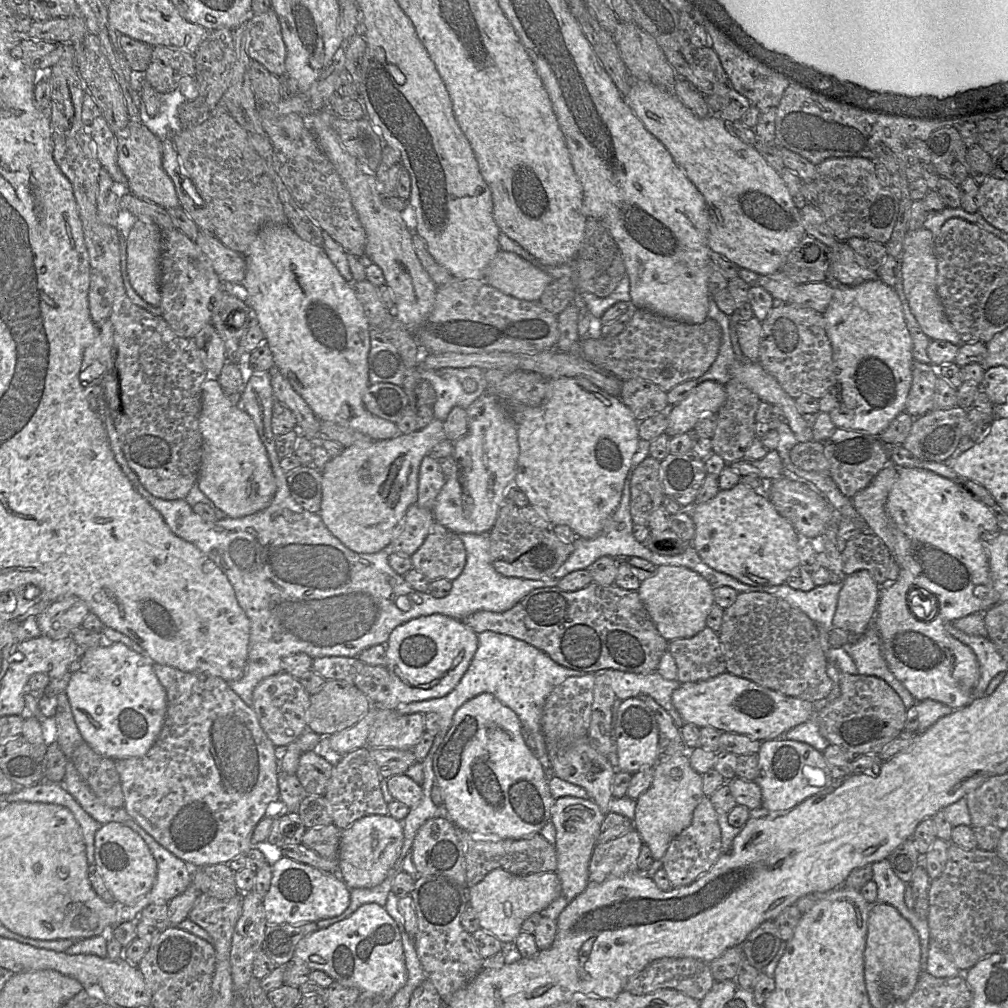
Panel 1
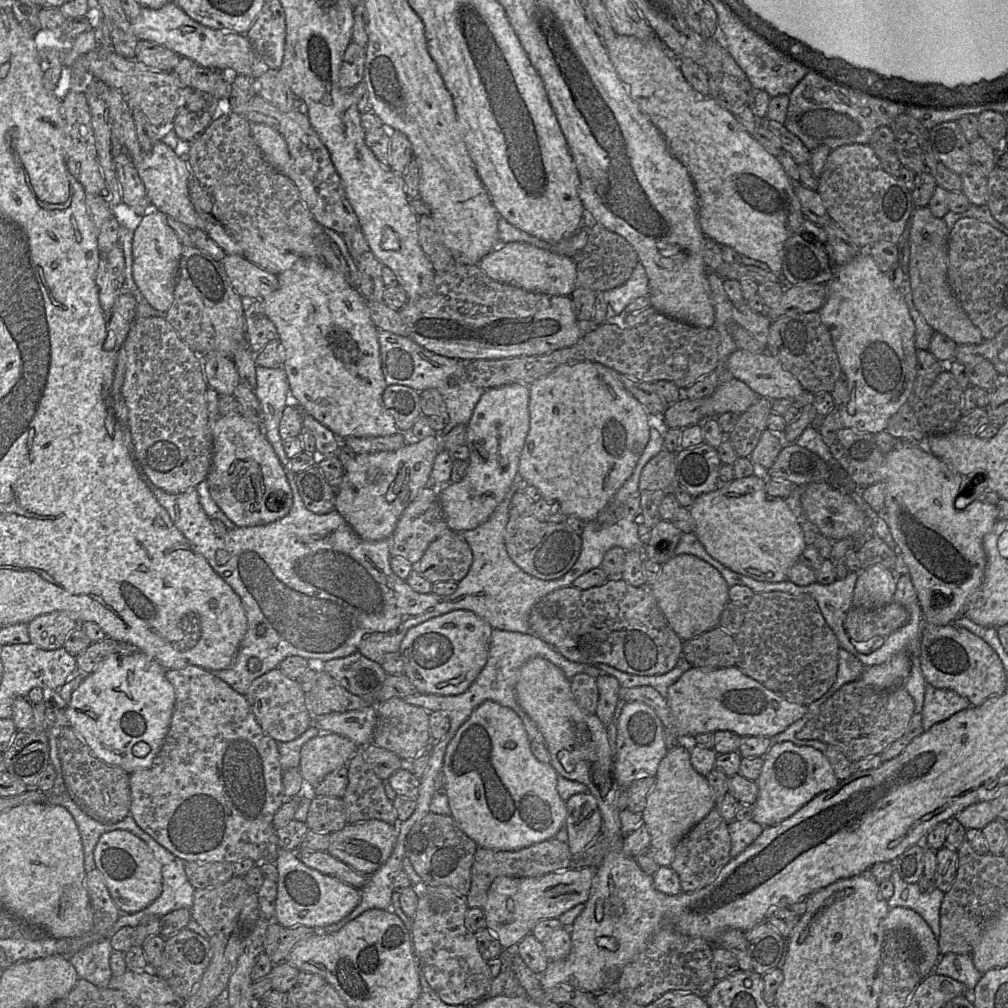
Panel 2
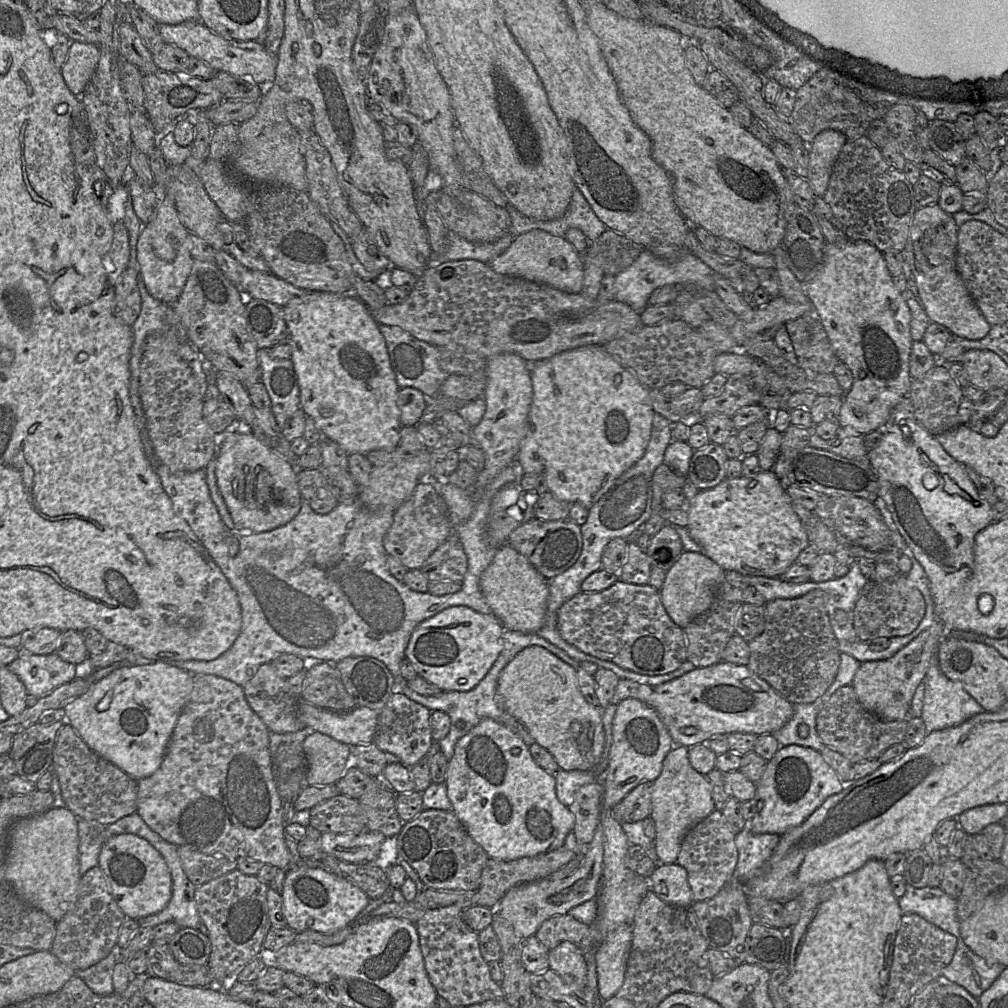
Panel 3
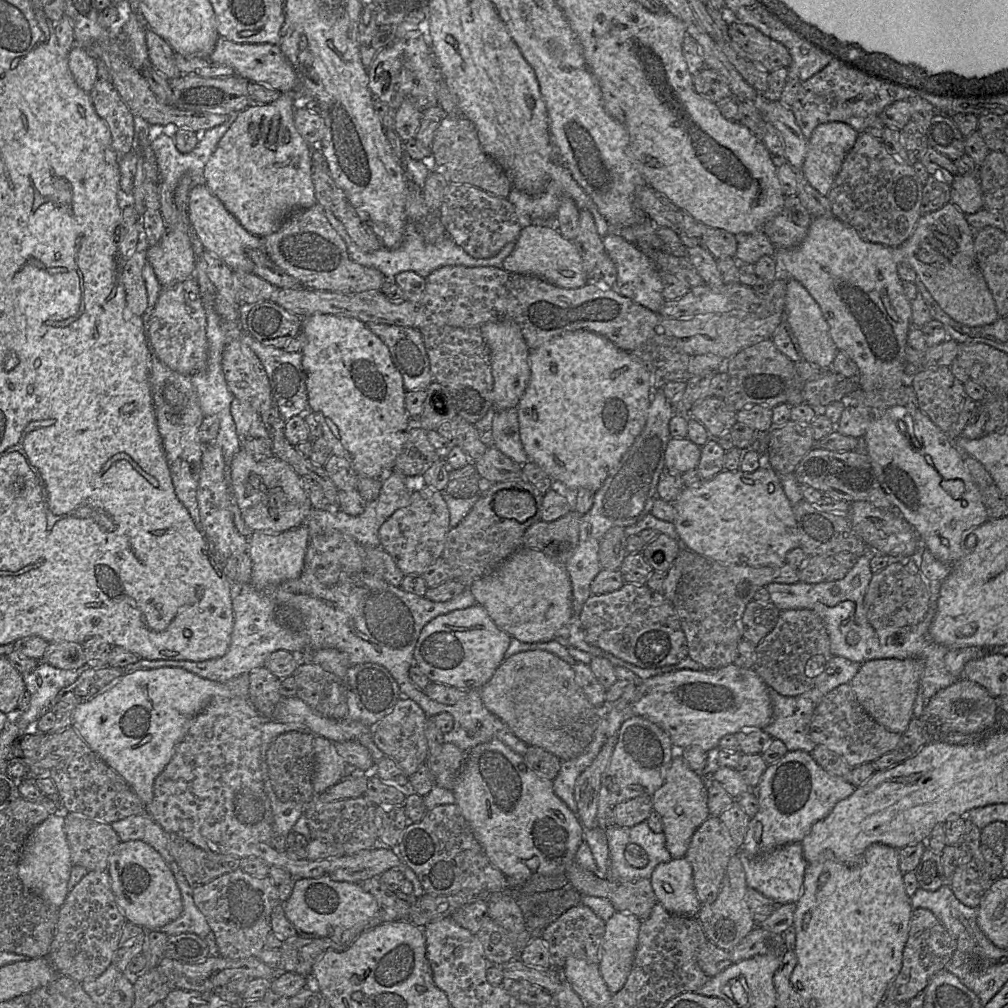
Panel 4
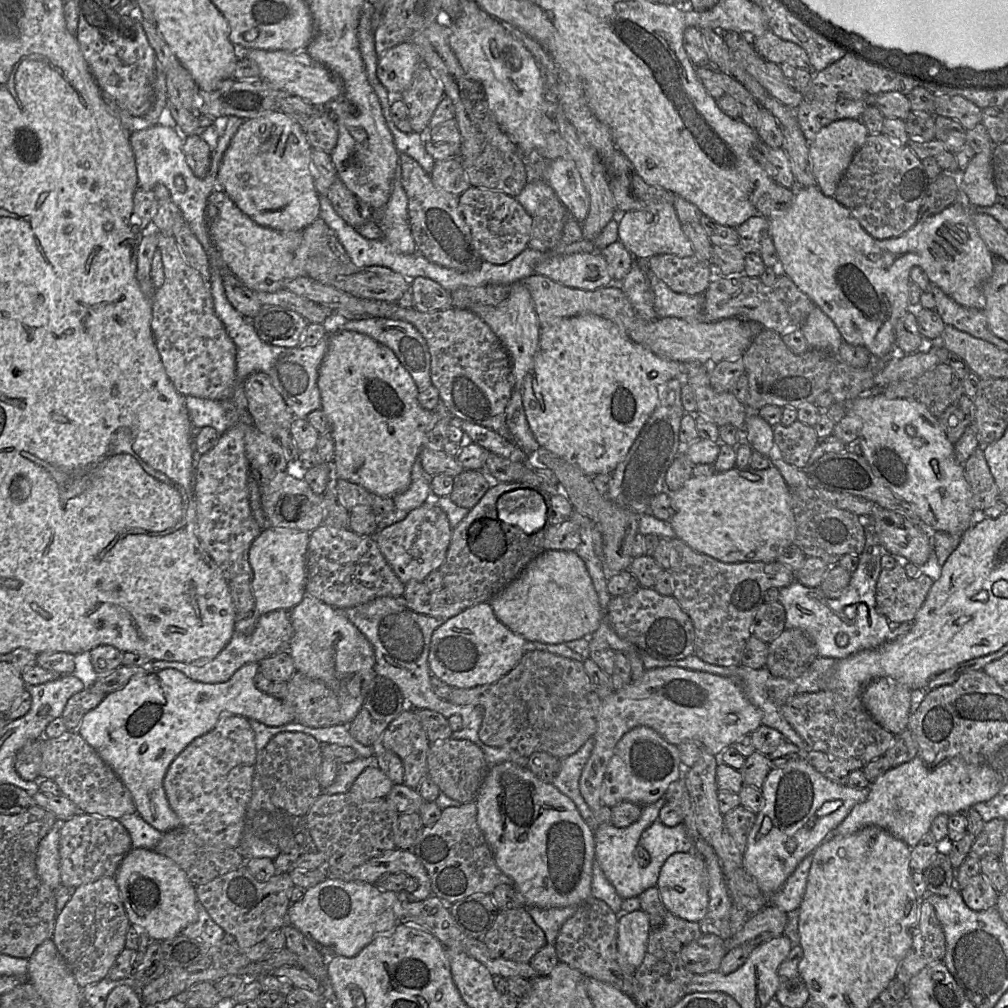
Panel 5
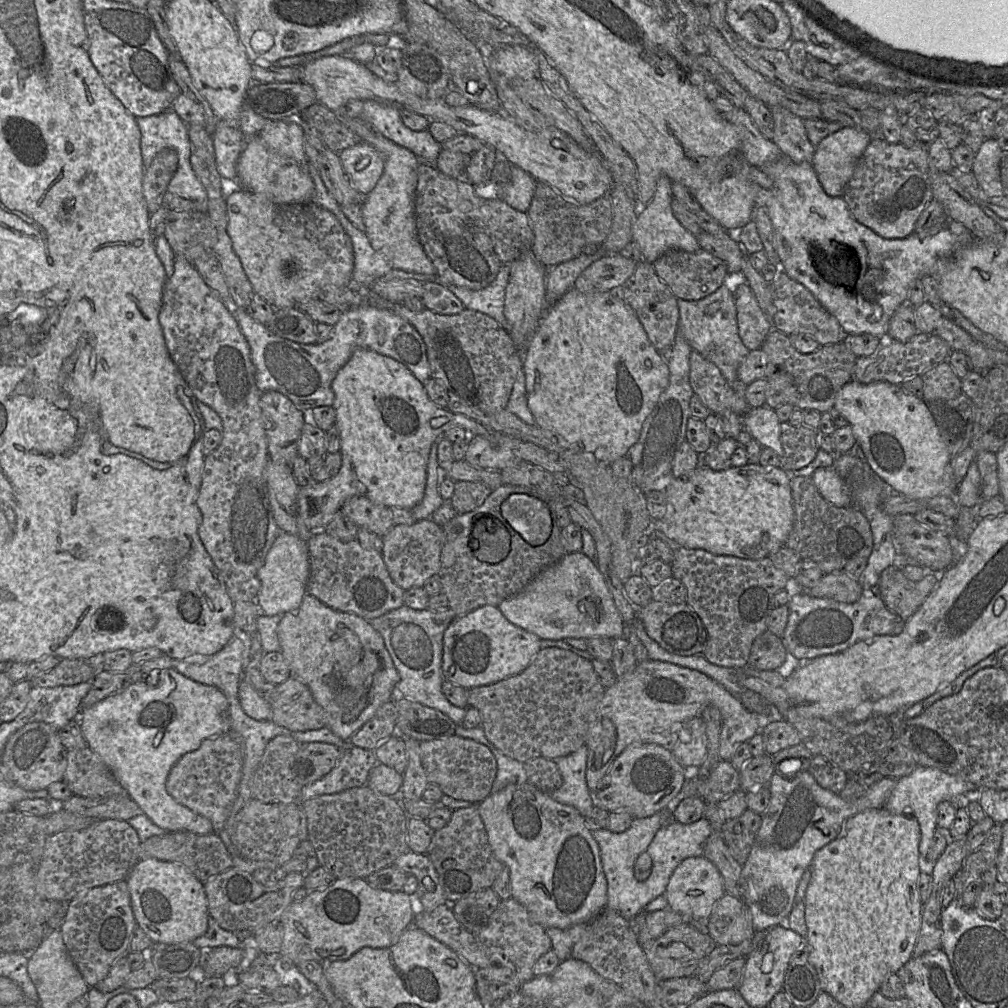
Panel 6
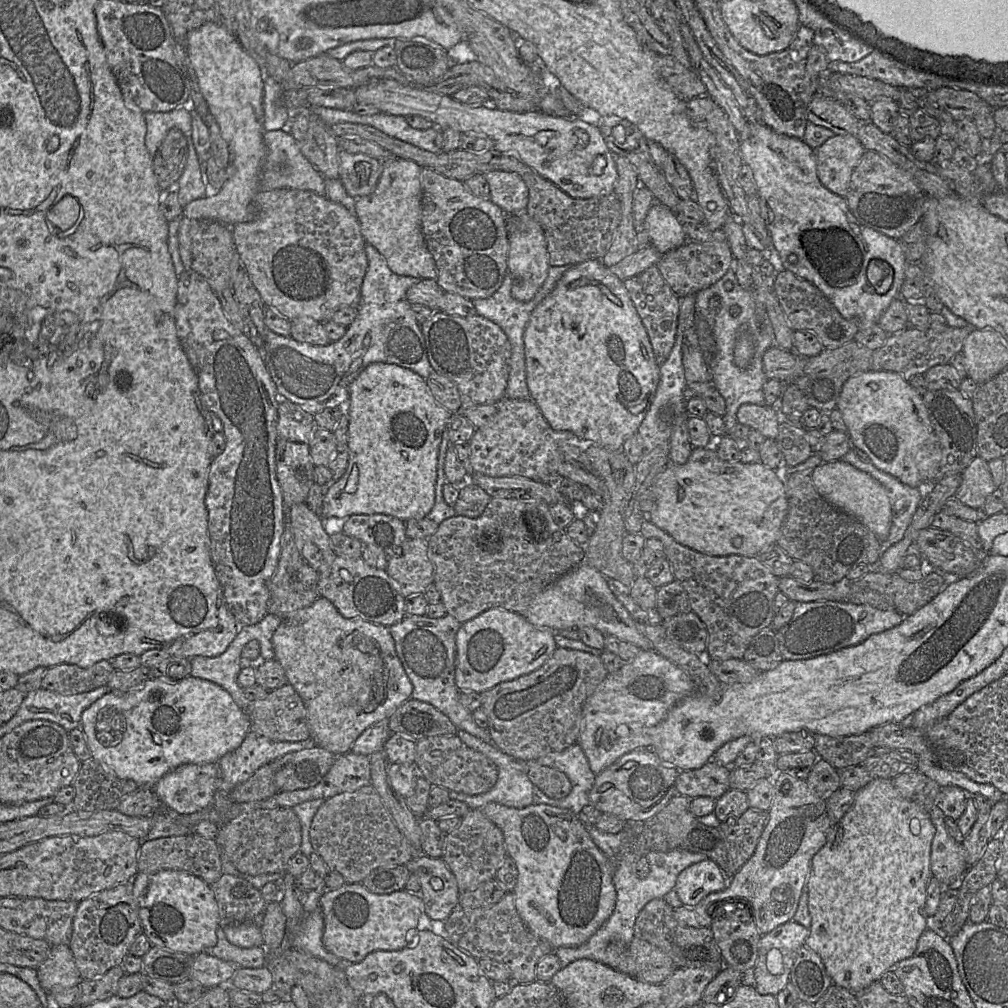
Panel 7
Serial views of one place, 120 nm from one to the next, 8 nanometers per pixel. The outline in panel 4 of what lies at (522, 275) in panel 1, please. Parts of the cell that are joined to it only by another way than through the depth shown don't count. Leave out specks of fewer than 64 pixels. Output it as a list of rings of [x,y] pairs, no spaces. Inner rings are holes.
[[[532,224],[522,229],[514,243],[514,250],[503,261],[501,269],[511,273],[538,277],[564,289],[577,289],[588,283],[582,258],[574,242],[565,239],[558,230],[539,224]]]

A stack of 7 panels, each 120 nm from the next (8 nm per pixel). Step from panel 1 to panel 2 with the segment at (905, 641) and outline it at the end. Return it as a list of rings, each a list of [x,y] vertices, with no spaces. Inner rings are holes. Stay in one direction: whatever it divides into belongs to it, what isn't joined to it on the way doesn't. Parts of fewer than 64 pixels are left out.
[[[953,624],[923,626],[919,661],[928,684],[956,692],[967,698],[971,706],[980,706],[1007,690],[1007,672],[997,653],[980,637]]]

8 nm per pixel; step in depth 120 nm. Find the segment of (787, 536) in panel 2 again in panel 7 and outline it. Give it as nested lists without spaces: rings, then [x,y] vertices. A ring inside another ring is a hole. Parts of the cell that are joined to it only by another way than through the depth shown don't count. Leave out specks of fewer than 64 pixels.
[[[710,443],[705,448],[694,448],[684,465],[673,464],[657,476],[655,481],[655,492],[658,498],[657,508],[650,514],[644,513],[644,520],[650,520],[654,525],[670,534],[678,543],[703,554],[710,556],[741,555],[757,557],[776,545],[781,536],[782,525],[788,512],[786,485],[779,479],[777,472],[768,466],[762,463],[724,461],[718,457],[715,448],[716,446],[710,445]]]

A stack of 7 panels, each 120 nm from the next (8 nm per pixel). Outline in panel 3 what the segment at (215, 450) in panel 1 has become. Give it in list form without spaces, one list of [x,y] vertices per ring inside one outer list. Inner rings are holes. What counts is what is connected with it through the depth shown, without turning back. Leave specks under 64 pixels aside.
[[[231,432],[218,439],[217,486],[236,532],[266,532],[291,521],[301,509],[295,464],[284,460],[249,432]]]

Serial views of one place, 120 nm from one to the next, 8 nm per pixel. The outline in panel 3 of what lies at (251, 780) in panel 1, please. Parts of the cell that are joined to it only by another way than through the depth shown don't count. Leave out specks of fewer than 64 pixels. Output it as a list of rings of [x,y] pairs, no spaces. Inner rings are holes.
[[[193,674],[193,687],[188,700],[181,711],[168,747],[159,768],[150,776],[137,780],[137,811],[147,826],[167,842],[176,846],[185,846],[206,855],[225,857],[230,860],[247,858],[263,864],[270,864],[288,872],[299,866],[320,866],[318,861],[303,859],[292,855],[285,844],[285,804],[283,803],[273,775],[270,754],[270,731],[260,717],[249,706],[243,688],[234,682],[210,674]]]

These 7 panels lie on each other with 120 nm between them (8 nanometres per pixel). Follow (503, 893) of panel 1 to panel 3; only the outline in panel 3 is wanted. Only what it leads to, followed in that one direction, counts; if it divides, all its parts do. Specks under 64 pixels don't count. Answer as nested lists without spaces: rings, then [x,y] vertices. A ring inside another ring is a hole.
[[[599,820],[594,838],[587,846],[583,863],[573,875],[560,880],[543,878],[532,882],[520,883],[504,894],[495,910],[513,925],[516,934],[522,939],[533,936],[541,924],[549,918],[566,914],[572,908],[591,899],[596,899],[601,886],[603,858],[604,833]]]

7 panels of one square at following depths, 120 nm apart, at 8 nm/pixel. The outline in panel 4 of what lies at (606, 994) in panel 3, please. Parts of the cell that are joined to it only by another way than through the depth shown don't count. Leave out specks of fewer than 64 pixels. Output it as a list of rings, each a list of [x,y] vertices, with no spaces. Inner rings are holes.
[[[616,912],[608,921],[601,946],[599,970],[612,995],[620,991],[631,972],[642,920]]]

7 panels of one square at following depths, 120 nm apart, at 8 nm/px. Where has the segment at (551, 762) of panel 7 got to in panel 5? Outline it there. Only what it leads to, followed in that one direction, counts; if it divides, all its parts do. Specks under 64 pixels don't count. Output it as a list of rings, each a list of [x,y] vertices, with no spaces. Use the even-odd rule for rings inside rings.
[[[591,737],[576,753],[561,759],[560,772],[552,784],[573,801],[582,819],[592,831],[595,831],[598,825],[593,817],[593,811],[588,807],[579,790],[579,780],[593,747],[594,739]]]

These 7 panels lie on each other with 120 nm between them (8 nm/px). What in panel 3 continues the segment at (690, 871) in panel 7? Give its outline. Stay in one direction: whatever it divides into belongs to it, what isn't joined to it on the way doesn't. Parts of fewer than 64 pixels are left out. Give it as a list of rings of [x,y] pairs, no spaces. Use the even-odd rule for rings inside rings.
[[[659,864],[649,878],[650,890],[662,901],[681,908],[690,908],[693,895],[687,871],[678,864]]]

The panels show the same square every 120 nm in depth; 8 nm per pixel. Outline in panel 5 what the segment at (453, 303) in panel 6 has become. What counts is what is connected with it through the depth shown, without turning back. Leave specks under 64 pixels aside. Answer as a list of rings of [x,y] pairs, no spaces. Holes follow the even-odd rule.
[[[413,278],[410,281],[410,291],[413,296],[412,308],[419,312],[447,310],[452,307],[450,292],[429,278]]]

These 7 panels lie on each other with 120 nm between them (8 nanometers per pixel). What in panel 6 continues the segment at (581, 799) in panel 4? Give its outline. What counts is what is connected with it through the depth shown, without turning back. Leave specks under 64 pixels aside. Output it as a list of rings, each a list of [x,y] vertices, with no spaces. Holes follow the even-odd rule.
[[[651,659],[637,663],[631,671],[618,678],[614,685],[605,690],[594,713],[594,720],[587,731],[586,783],[590,792],[596,791],[613,761],[627,746],[633,743],[656,744],[671,751],[685,723],[694,717],[701,716],[701,712],[707,706],[716,707],[721,715],[718,754],[723,761],[730,761],[739,745],[747,743],[753,736],[759,734],[765,725],[773,721],[770,715],[758,716],[749,712],[724,687],[697,670]]]

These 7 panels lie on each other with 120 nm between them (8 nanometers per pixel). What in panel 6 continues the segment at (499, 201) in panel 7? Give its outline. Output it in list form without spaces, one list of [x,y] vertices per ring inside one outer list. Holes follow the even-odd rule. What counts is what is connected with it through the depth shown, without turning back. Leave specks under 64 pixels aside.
[[[513,166],[508,182],[495,185],[495,196],[515,210],[526,213],[530,207],[537,181],[522,169]]]

